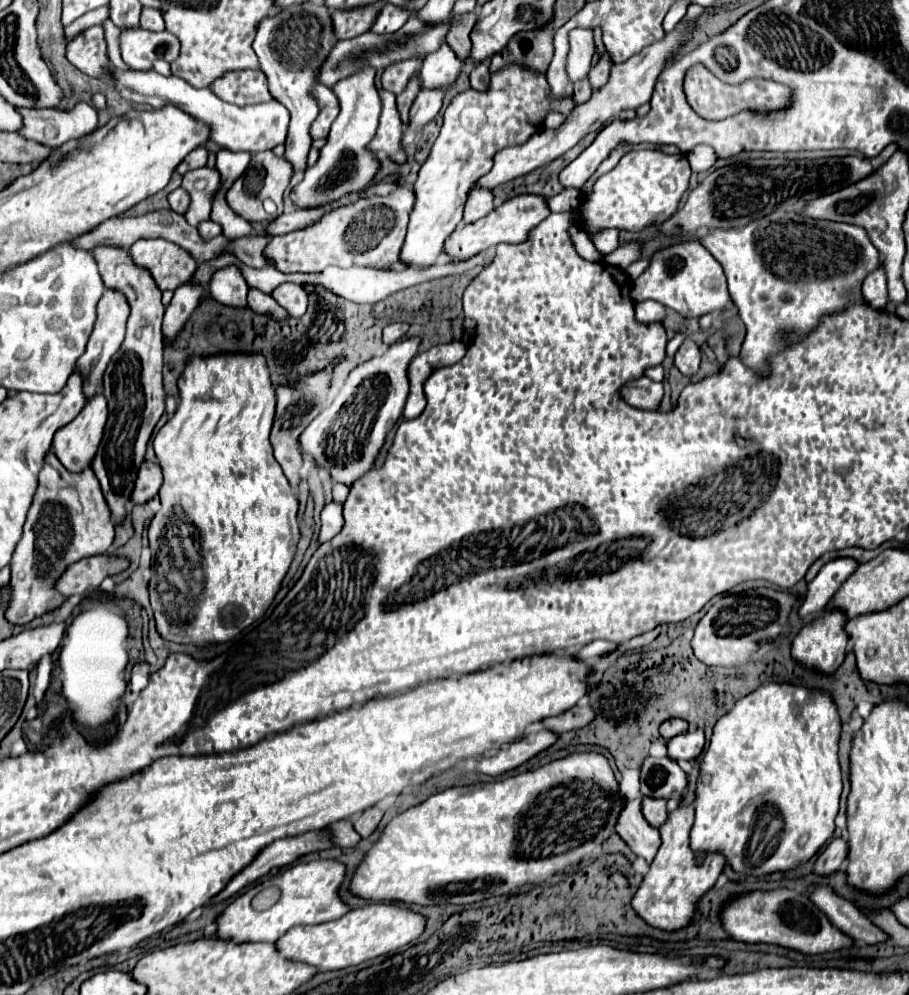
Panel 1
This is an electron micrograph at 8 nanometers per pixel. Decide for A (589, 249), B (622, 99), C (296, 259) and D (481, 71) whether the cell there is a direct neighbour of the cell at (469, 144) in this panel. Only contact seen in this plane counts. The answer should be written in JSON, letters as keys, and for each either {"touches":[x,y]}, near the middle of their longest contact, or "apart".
{"A":"apart","B":{"touches":[504,148]},"C":{"touches":[407,223]},"D":{"touches":[486,87]}}

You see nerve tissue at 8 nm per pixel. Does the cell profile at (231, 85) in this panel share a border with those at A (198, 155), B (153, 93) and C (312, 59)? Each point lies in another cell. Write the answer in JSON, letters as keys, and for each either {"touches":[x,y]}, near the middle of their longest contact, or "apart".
{"A":"apart","B":{"touches":[236,104]},"C":{"touches":[267,83]}}

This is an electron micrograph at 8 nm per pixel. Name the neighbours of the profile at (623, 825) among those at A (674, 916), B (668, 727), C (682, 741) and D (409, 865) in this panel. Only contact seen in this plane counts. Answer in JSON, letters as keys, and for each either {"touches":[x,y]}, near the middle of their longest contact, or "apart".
{"A":{"touches":[659,845]},"B":"apart","C":"apart","D":{"touches":[619,814]}}

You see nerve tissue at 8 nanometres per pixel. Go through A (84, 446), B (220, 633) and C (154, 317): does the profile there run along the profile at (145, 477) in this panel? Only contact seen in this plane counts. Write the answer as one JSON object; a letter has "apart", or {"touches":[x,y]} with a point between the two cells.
{"A":"apart","B":{"touches":[162,478]},"C":{"touches":[134,481]}}

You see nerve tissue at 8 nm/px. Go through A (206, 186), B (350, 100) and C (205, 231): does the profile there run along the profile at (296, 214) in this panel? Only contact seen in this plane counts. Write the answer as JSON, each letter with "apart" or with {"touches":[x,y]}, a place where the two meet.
{"A":"apart","B":{"touches":[314,206]},"C":"apart"}

